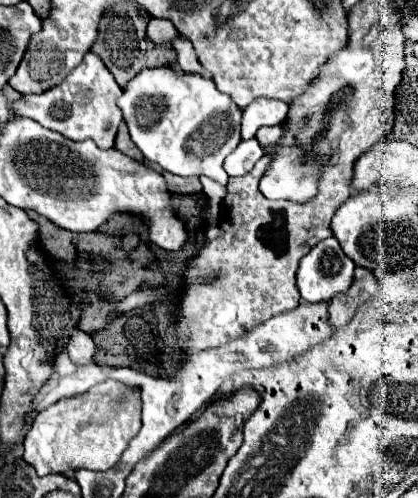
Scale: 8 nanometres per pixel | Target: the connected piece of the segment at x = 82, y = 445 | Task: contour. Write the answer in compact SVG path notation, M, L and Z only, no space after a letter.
M103 382L85 394L63 398L37 412L23 440L23 460L31 464L39 476L69 476L69 472L81 468L107 470L119 462L127 442L139 432L139 426L139 390L119 386L119 382Z

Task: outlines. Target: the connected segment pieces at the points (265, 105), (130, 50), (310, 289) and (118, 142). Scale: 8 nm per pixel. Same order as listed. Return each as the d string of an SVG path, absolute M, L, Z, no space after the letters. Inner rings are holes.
M257 98L243 110L241 118L241 138L249 140L255 136L259 126L275 126L279 122L285 122L289 112L289 106L285 102L275 102L269 98Z
M123 2L123 6L115 6L115 10L107 10L103 16L103 22L99 24L99 38L93 44L93 52L103 60L103 64L109 68L109 72L115 76L115 82L125 88L125 84L135 78L145 68L157 68L157 66L173 66L177 52L171 46L155 46L145 36L145 26L149 18L145 14L139 14L131 2Z
M325 238L321 242L317 242L299 262L299 270L297 270L297 290L301 294L303 300L307 302L329 302L333 300L337 294L343 294L349 290L351 282L353 282L353 270L355 264L343 254L339 242L335 238Z
M121 122L119 126L119 132L117 132L117 138L115 138L115 148L121 150L123 154L135 158L135 160L143 160L143 154L139 154L139 150L135 150L131 138L129 138L129 130L127 130L127 124Z

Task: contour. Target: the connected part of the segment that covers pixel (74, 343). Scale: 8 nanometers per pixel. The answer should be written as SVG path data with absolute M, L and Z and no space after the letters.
M77 330L67 346L67 352L69 352L69 358L73 360L73 364L79 364L79 366L89 364L95 354L93 338L89 334L85 334L83 330Z

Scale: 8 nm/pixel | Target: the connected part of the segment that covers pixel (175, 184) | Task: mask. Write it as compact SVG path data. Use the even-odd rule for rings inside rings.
M165 174L167 186L173 194L197 194L201 192L201 182L197 178L183 178L183 176L173 176Z

